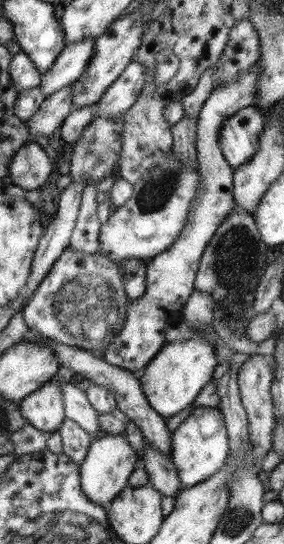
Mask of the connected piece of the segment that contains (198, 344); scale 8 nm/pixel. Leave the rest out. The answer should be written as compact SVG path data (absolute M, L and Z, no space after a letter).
M199 336L189 340L167 342L138 373L138 381L146 402L159 414L169 418L194 402L201 389L211 380L216 365L216 348Z

